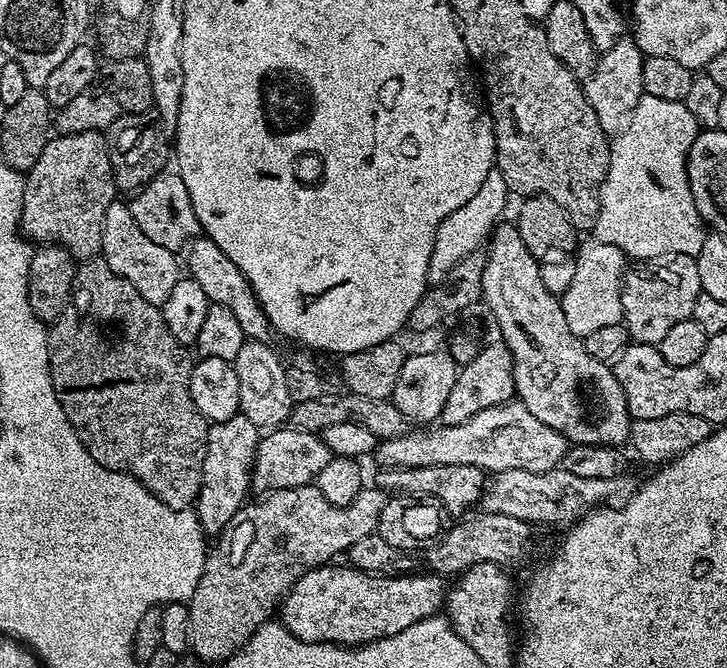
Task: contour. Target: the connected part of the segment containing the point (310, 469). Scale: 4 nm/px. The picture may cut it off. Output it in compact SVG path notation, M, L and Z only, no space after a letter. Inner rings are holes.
M291 426L271 429L261 435L256 457L252 463L251 491L256 494L267 494L278 490L290 490L298 486L313 483L322 469L332 461L333 454L326 446L323 435Z

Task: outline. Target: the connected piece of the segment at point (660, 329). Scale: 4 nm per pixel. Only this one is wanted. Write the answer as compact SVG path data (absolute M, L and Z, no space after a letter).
M670 256L659 265L659 268L660 272L632 272L632 270L628 270L624 273L624 284L620 287L622 310L624 311L622 323L627 328L629 337L637 344L654 344L659 346L664 335L677 322L692 319L694 302L698 302L701 294L696 257Z

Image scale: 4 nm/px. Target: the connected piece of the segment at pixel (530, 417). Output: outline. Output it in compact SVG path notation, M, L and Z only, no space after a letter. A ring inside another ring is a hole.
M519 399L481 410L474 418L466 418L458 426L432 426L427 430L409 430L402 436L377 443L374 457L385 468L417 468L418 466L478 466L485 474L508 470L550 471L563 461L569 442L556 430L550 430Z

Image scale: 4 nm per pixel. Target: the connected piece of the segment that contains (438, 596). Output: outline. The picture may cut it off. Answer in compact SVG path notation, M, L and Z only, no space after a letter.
M351 566L332 567L315 568L302 574L280 602L279 623L302 642L341 646L369 644L402 634L406 626L437 615L444 607L445 577L435 574L367 576Z

